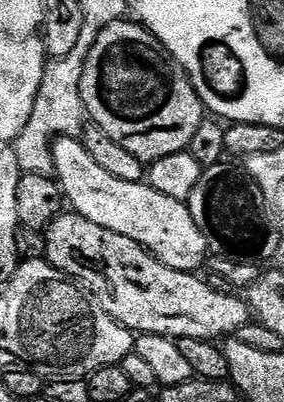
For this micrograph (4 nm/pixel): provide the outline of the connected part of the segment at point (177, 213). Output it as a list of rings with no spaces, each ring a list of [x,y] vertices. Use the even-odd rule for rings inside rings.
[[[64,137],[55,140],[54,178],[63,189],[63,198],[70,210],[76,215],[93,221],[93,225],[101,225],[101,229],[113,229],[113,233],[121,233],[121,237],[129,237],[137,241],[148,255],[154,255],[169,269],[198,272],[199,266],[209,259],[207,242],[197,229],[197,221],[193,221],[191,208],[187,203],[177,201],[173,197],[165,197],[165,193],[157,193],[147,182],[134,183],[120,181],[113,177],[89,157],[82,142],[75,137]]]

